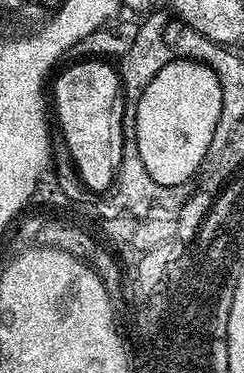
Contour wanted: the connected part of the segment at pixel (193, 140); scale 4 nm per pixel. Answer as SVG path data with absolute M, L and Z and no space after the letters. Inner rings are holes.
M177 59L168 65L164 65L160 69L160 73L156 73L156 77L154 77L152 81L148 83L148 87L144 88L142 91L140 99L142 101L142 106L139 107L138 121L139 143L141 143L140 158L144 163L145 169L147 169L147 174L152 177L153 181L158 182L162 186L176 186L181 183L191 182L202 169L202 162L208 153L210 143L212 143L214 138L219 134L216 129L216 120L218 120L220 109L222 108L222 86L216 77L216 73L208 65L198 63L194 59Z

